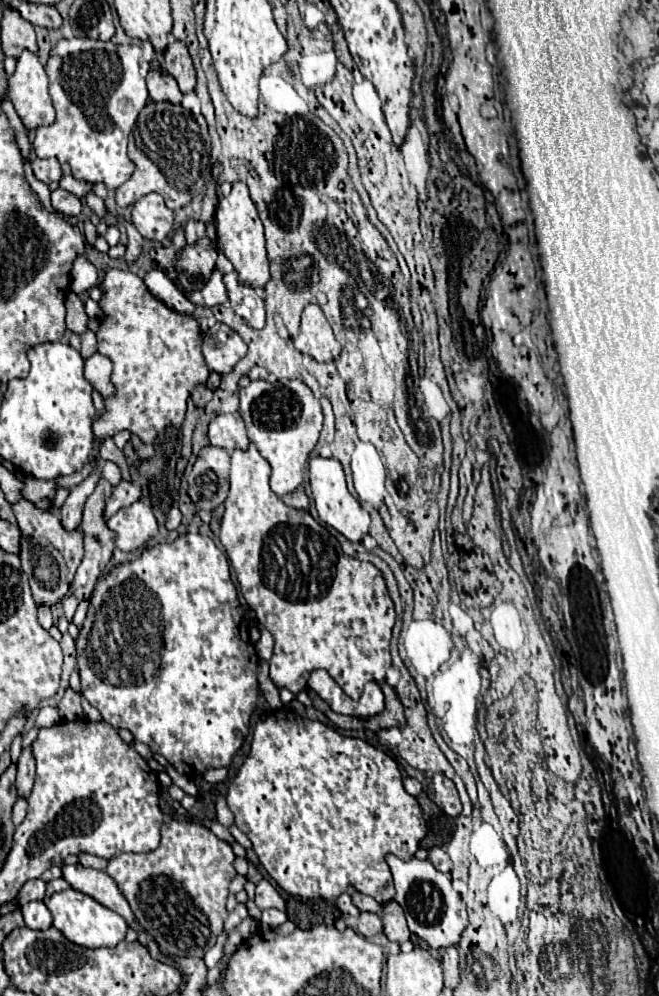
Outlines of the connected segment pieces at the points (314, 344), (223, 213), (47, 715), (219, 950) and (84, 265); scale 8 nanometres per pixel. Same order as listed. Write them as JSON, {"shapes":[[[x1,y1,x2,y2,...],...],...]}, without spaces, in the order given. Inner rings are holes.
{"shapes":[[[307,306,301,318,301,332,295,338,295,348,309,354,317,362,335,360,341,354,341,344,335,340,333,330,319,306]],[[235,182,229,196,219,200,219,208,215,214,217,224,217,242,221,242,221,250,233,268,239,274,239,282,251,288,263,288,269,282,269,260,265,250,265,236,263,224,259,220,257,208,249,198,249,190,243,182]],[[45,706,45,708,41,708,39,710,39,714,37,714,37,726,39,728,49,728,49,726,53,726,53,724,57,724,61,718,59,718,59,714,57,714,57,710,55,708,51,708,51,706]],[[223,932,223,934,219,936,219,942,203,956,203,962,205,962,207,968,213,968,213,966,219,962,219,958,223,956,223,944,225,944,225,940,227,940,227,932]],[[77,256,73,262,73,270,71,270,73,292,81,294,93,286,97,286,97,268,85,256]]]}

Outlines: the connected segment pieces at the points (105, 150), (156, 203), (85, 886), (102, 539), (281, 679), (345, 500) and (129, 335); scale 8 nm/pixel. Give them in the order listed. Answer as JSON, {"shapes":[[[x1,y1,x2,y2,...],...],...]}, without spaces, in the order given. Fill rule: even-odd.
{"shapes":[[[61,38,49,54,45,64,45,72,49,76,49,94,53,106,57,110,57,118,49,126,35,128,33,150,39,158,55,156,59,162,67,162,71,166,73,178,85,180,89,184,103,182,107,186,109,198,115,194,117,186,131,178,135,164,127,156,127,138,133,130,137,114,147,104,147,86,145,76,149,72,149,62,143,58,139,46,117,46,113,42,91,40,91,38]],[[153,192,143,196,133,204,133,224,141,232,143,238,153,242,165,242,173,232,175,212,169,210,163,202,163,196]],[[63,864,63,878,79,892,95,898,99,904,103,904,109,910,115,910,117,914,121,914,129,926,133,926,133,930,139,932,139,926,135,922,135,916,129,908,129,904,125,902,121,890,117,888,117,884,101,870,93,870,93,868,83,868,81,864]],[[99,478,97,486,95,486,95,492,87,498,85,502,85,510,83,510,83,522,81,522,81,532,83,532,83,542,85,542,85,556,77,568,77,574,75,574,75,580,71,584,71,592,77,594,81,600,89,598,95,590,95,584,97,584,97,578,101,576,101,572,105,570,105,566,109,564,111,560,111,554,113,554,113,548,115,548,115,538,113,538,113,532,107,528,105,524,105,516,103,516,103,510,105,510,105,502,107,498,111,496,113,492,113,486,105,480,105,478]],[[249,444,247,450,233,450,231,454,231,490,225,498,225,514,221,520,221,544,227,550,227,558,237,574,241,594,251,610,257,612,259,622,273,634,275,648,269,660,271,680,277,688,287,688,293,694,307,688,309,674,317,668,325,668,333,680,343,688,347,696,357,700,365,682,383,682,385,672,391,666,389,640,395,624,395,608,389,598,381,572,371,562,347,558,339,550,339,542,311,518,309,512,285,506,277,494,269,488,271,466],[271,530,269,550,265,550,265,538]],[[315,456,309,464,309,478,311,478,311,490,313,490,319,518,325,524,333,526,337,532,341,532,347,540,359,542,367,534,371,520,369,520,369,512,349,494,349,490,345,486,345,474,343,474,341,462,335,458]],[[109,270,105,280,101,282,101,288,105,296,101,298,99,304,105,316,97,330,97,342,99,342,97,350,113,360,113,384,117,386,117,394,105,398,107,412,93,422,93,434,95,440,101,442,101,438,113,436,121,430,129,430,137,434,145,444,151,444,163,428,167,426,181,428,185,418,187,398,191,396,197,384,207,382,209,378,209,368,201,354,203,338,199,334,199,324,195,318,179,314,167,308,155,296,151,296,145,282,129,270]]]}

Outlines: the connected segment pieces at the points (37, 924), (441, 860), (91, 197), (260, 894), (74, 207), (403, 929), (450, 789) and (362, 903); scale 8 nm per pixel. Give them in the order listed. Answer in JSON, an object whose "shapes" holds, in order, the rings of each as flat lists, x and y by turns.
{"shapes":[[[29,902,21,908,25,926,31,930,47,930,51,928,51,912,43,902]],[[435,846,435,848,429,850,429,860,431,860,431,864,433,864,439,872,445,872,445,874,451,872,451,858,449,858,447,852,443,852,439,846]],[[92,191,88,193,88,195,85,197,87,205,90,207,90,209,98,215,101,222,105,222,105,203,104,200,96,196]],[[261,880,261,882,257,884,255,904,257,904,259,910,267,910,267,908,285,910,285,900,279,896,279,892,277,892,267,880]],[[57,188,51,192,51,206,55,212,67,214,67,216,69,214,79,216,79,212,81,212,81,200,63,188]],[[395,900,385,904,385,908,381,910,381,918,383,918,383,926,385,926,385,936,389,940,401,944,401,942,407,942,411,938,403,908]],[[435,774,433,776,429,796,445,814,449,814,449,816,459,816,461,814,461,800,459,800,457,788,445,774]],[[355,892,353,896,351,896,351,900,353,900,353,904,361,912,379,912,379,904,371,898,371,896,365,896,365,894,361,894,361,892]]]}

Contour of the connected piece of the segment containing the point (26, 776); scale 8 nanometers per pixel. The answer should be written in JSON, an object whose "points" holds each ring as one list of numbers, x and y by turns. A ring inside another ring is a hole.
{"points":[[31,746,23,748,19,762,17,762,17,792,19,796,27,798,31,794,33,788,33,780,35,780,35,758,31,754]]}

